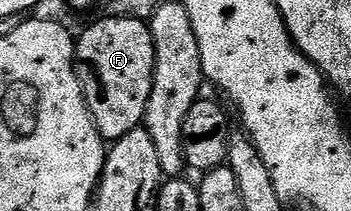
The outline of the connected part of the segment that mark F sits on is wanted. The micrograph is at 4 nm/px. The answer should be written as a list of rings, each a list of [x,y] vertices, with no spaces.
[[[104,16],[104,20],[78,33],[75,58],[80,65],[88,64],[92,74],[99,79],[99,88],[103,92],[86,93],[87,109],[91,111],[104,141],[114,142],[140,127],[147,119],[149,94],[153,94],[155,47],[148,21],[128,16]]]

